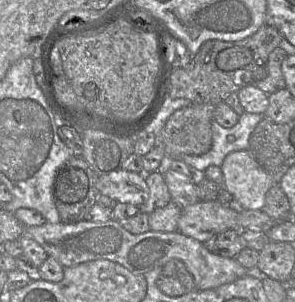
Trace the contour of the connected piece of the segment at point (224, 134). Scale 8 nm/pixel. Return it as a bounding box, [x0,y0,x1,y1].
[181,112,263,175]

